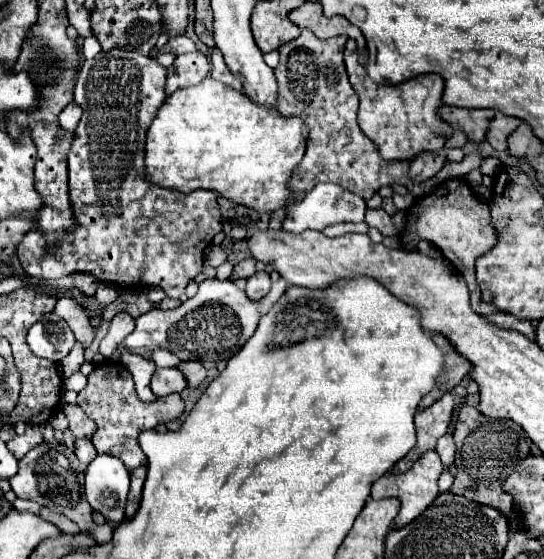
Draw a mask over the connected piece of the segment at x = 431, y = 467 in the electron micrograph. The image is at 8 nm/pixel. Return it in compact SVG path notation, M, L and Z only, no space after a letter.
M426 451L426 453L412 465L410 471L406 471L406 473L398 473L398 475L394 475L394 473L386 473L386 475L382 475L382 477L372 485L372 499L398 497L400 503L402 503L400 513L396 515L396 519L394 519L394 527L392 527L392 529L398 529L398 527L410 523L414 517L418 517L418 515L420 515L420 513L422 513L422 511L436 499L436 495L440 493L436 483L438 483L438 477L440 477L442 469L444 469L444 465L442 465L438 453L436 453L436 451Z

